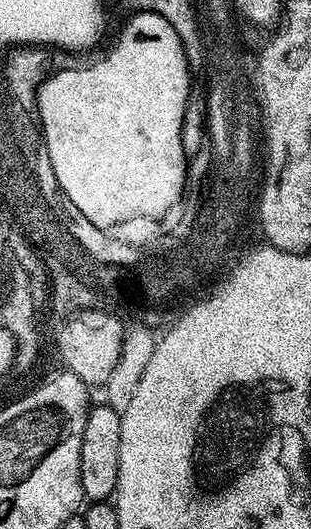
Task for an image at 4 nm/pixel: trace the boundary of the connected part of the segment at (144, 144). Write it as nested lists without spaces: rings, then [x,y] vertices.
[[[141,16],[141,20],[133,20],[133,24],[129,25],[129,32],[125,32],[125,37],[122,49],[113,52],[113,56],[108,57],[105,64],[97,64],[97,68],[89,68],[89,72],[68,72],[58,76],[51,82],[47,94],[41,97],[41,112],[45,112],[45,125],[51,131],[49,148],[53,151],[57,163],[56,177],[59,178],[59,184],[66,187],[69,196],[73,196],[73,200],[77,200],[77,204],[81,204],[81,208],[85,208],[85,212],[89,212],[89,216],[97,220],[97,224],[113,224],[113,220],[121,220],[124,216],[137,216],[137,212],[157,212],[157,208],[165,208],[169,200],[186,191],[187,157],[181,141],[181,127],[191,95],[191,64],[186,57],[185,48],[179,46],[181,36],[173,36],[173,27],[171,22],[167,22],[167,18]]]

